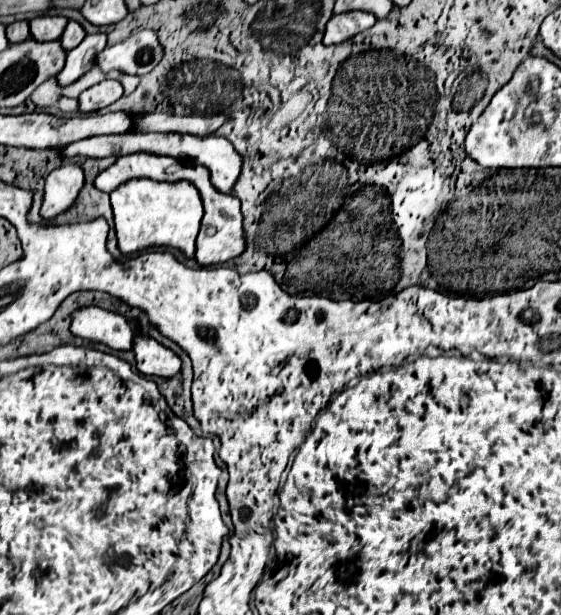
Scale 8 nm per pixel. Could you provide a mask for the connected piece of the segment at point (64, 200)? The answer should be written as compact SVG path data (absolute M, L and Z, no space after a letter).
M68 163L58 169L54 169L46 179L46 191L44 191L44 203L42 203L42 217L52 219L58 213L66 211L78 191L84 185L84 171L78 163Z

